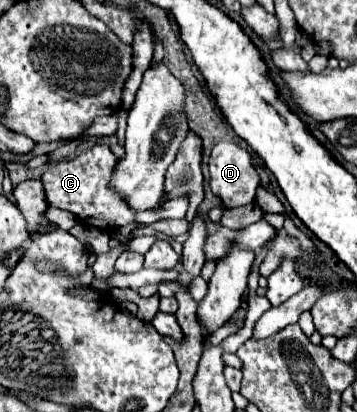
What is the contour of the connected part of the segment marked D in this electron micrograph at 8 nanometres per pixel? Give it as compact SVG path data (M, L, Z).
M216 143L208 167L210 189L226 207L240 207L254 201L260 175L244 147L236 143Z

